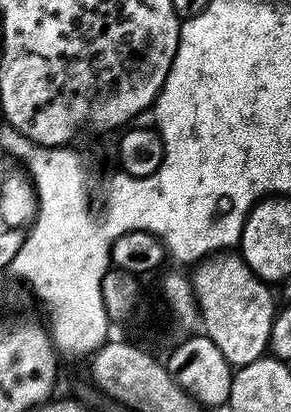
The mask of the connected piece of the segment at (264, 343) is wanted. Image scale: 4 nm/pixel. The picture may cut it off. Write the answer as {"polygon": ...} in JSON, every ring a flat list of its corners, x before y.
{"polygon":[[218,252,204,257,191,274,192,292,195,295,199,319,203,322,204,335,210,337,214,345,221,350,232,367,240,368,249,362,262,359,270,343,272,322,275,317,275,308,264,298,270,288,264,281,255,275,243,258,234,252]]}

